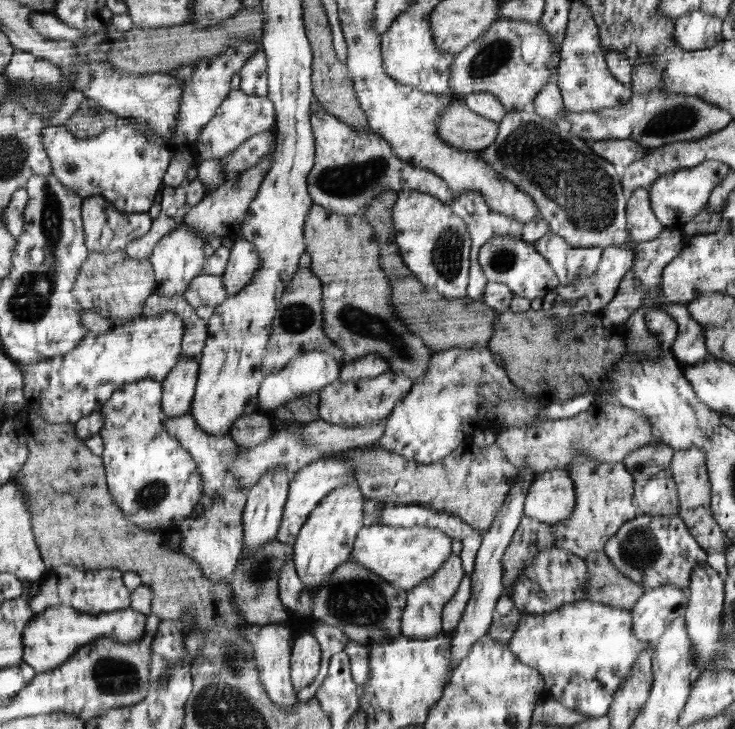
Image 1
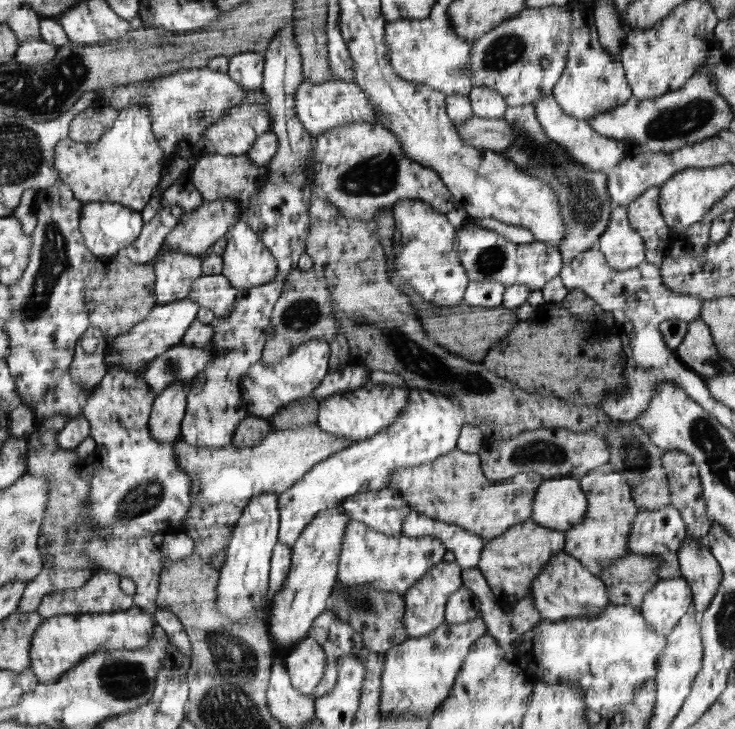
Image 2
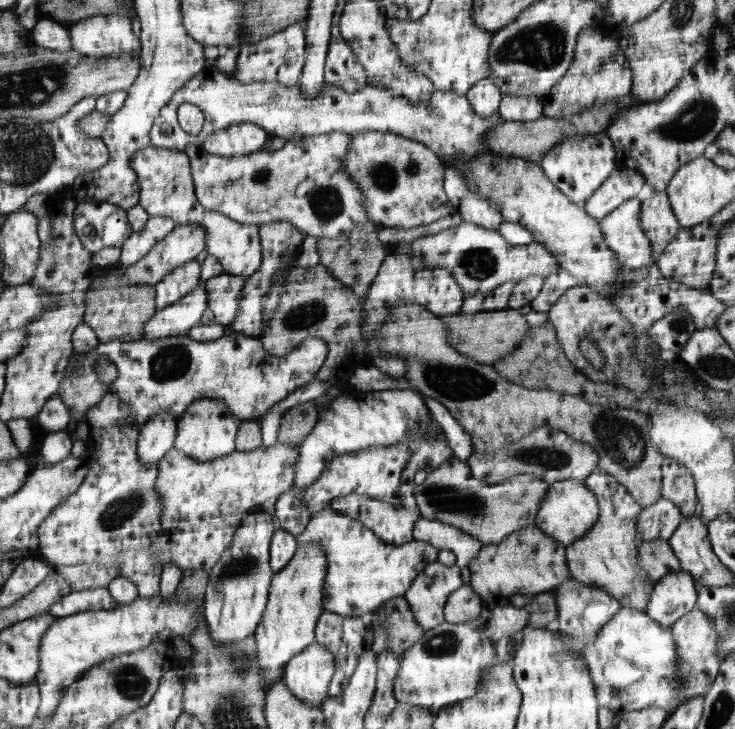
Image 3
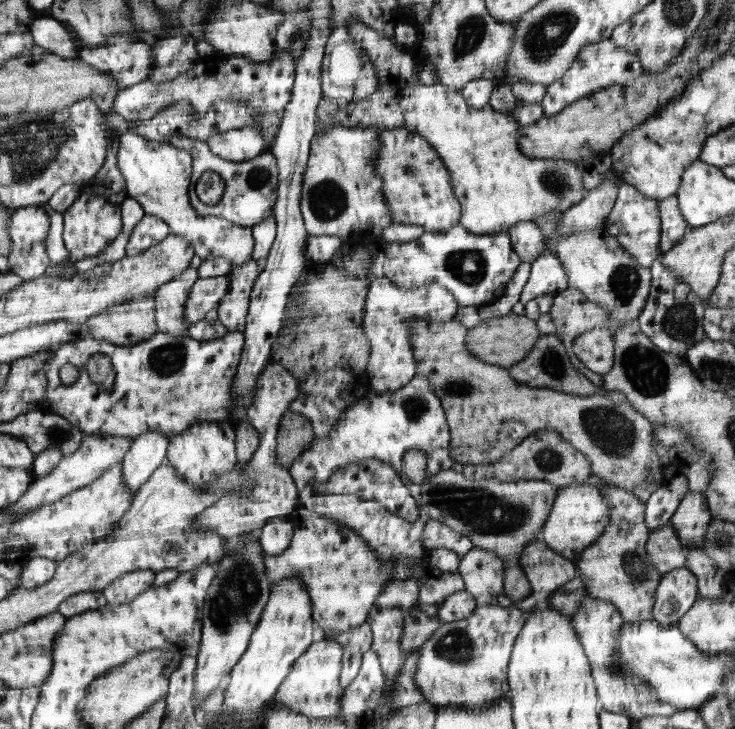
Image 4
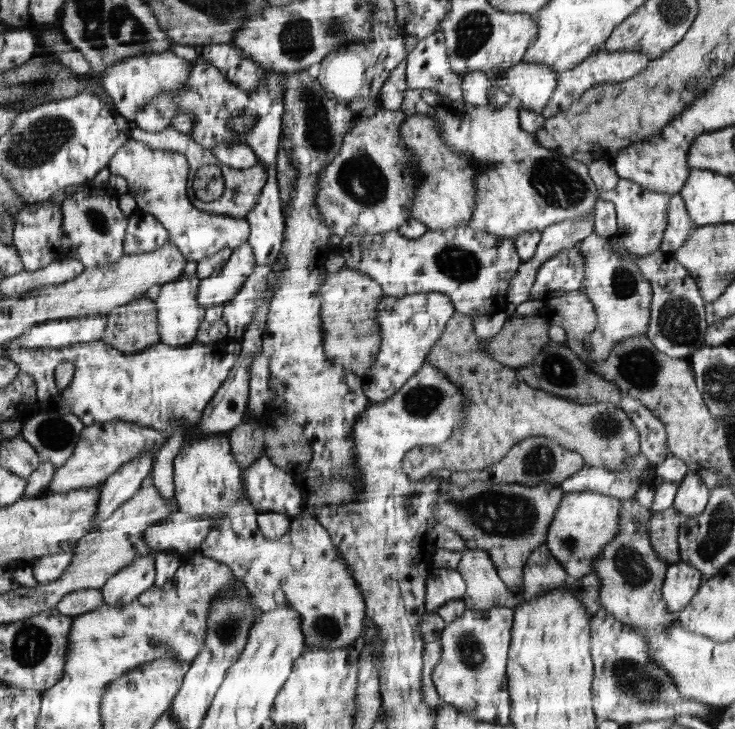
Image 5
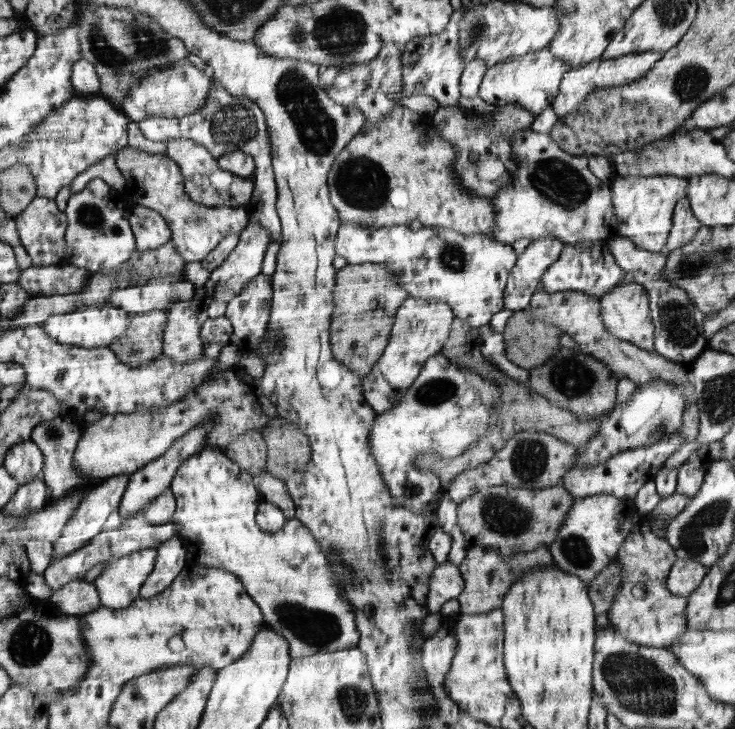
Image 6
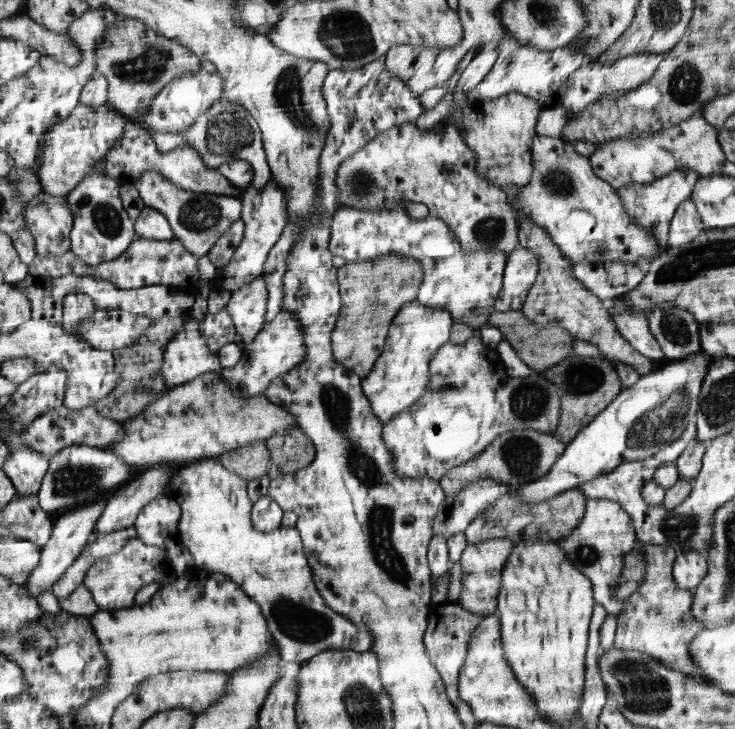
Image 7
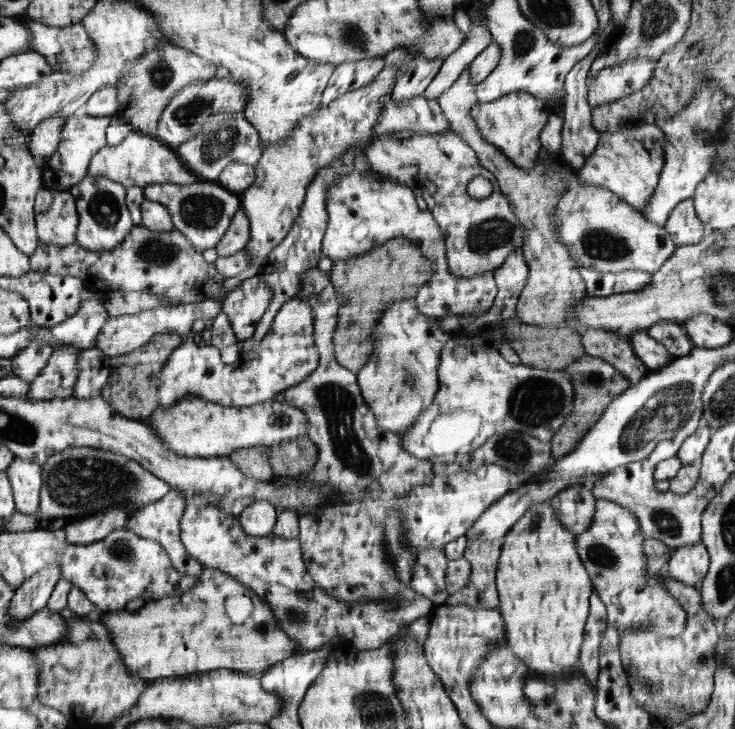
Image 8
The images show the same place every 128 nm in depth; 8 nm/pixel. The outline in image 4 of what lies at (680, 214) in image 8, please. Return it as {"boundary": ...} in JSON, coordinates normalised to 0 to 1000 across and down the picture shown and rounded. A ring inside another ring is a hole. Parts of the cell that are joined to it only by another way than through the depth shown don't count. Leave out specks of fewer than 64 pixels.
{"boundary":[[[918,267],[898,276],[895,294],[898,296],[899,316],[895,343],[901,347],[928,329],[937,310],[922,283],[922,273],[918,272]]]}

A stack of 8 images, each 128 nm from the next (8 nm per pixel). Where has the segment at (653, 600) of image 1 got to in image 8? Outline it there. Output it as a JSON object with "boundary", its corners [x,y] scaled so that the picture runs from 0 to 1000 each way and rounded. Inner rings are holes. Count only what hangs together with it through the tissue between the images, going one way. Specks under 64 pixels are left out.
{"boundary":[[[954,745],[914,754],[907,789],[935,804],[954,797],[965,785],[965,757]]]}

